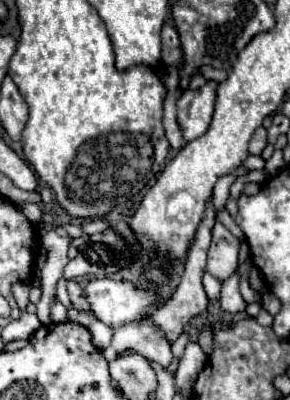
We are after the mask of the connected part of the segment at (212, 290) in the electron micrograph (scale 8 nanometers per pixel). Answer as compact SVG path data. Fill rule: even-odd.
M205 273L205 277L203 277L203 289L205 289L209 299L219 299L221 297L221 283L215 277L211 277L209 273Z

